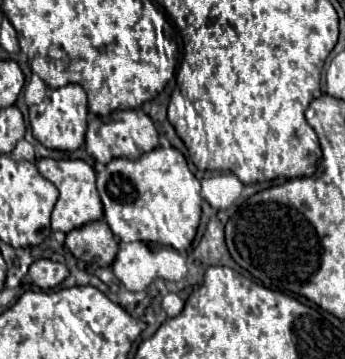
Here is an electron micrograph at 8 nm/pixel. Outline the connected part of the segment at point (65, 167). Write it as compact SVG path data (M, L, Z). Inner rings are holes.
M46 157L46 159L36 159L36 167L60 191L60 197L58 197L54 211L52 211L52 229L54 231L68 233L76 227L82 227L88 221L102 219L102 201L96 191L96 173L88 163L84 163L82 159L56 161L56 159Z

